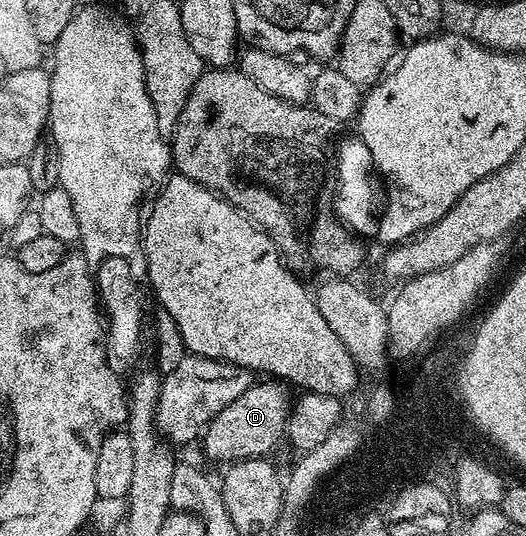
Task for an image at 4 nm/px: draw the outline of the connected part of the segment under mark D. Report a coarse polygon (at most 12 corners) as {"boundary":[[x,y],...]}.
{"boundary":[[250,383],[204,429],[211,459],[261,458],[286,435],[290,389]]}

